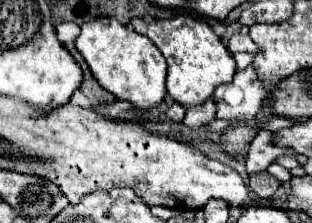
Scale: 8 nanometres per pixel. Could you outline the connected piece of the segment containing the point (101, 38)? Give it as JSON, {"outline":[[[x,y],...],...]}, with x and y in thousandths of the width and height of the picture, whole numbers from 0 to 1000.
{"outline":[[[365,76],[295,85],[263,112],[263,148],[244,175],[244,220],[263,238],[295,336],[308,345],[308,363],[346,417],[359,417],[372,444],[417,453],[429,489],[455,489],[455,498],[494,489],[526,453],[526,435],[532,435],[532,274],[526,274],[519,238],[506,229],[506,211],[481,175],[468,175],[462,157],[436,148],[423,121],[378,103]]]}

